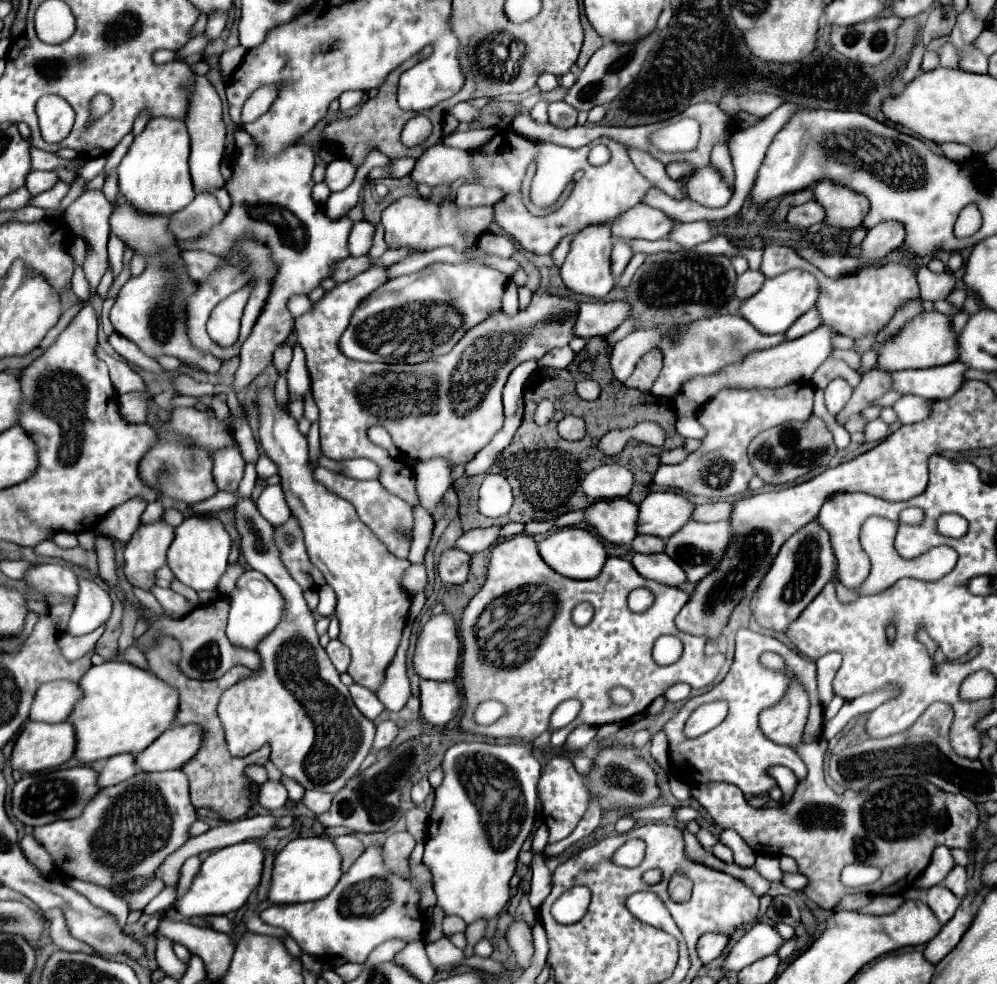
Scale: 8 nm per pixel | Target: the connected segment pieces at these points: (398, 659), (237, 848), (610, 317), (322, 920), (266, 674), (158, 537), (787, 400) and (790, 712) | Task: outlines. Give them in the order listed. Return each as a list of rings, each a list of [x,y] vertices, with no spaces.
[[[404,632],[398,652],[396,652],[394,660],[390,662],[390,668],[386,668],[382,688],[378,688],[378,692],[376,692],[376,696],[382,700],[382,704],[394,712],[398,712],[410,696],[410,684],[408,684],[408,676],[406,676],[408,644],[410,644],[410,632]]]
[[[240,842],[240,844],[232,844],[232,846],[212,852],[202,862],[188,892],[176,900],[174,908],[184,918],[226,916],[228,912],[238,910],[240,906],[246,904],[250,892],[258,886],[260,876],[262,876],[262,862],[264,862],[262,846],[258,846],[256,842]]]
[[[582,302],[574,322],[574,334],[580,338],[608,336],[620,322],[628,318],[630,304],[626,302]]]
[[[372,846],[364,850],[328,896],[314,902],[270,906],[260,912],[260,918],[270,926],[284,928],[288,936],[298,942],[302,952],[310,956],[322,960],[338,956],[362,964],[368,954],[388,938],[400,938],[404,942],[424,940],[424,918],[418,902],[416,886],[388,872],[382,864],[380,846]]]
[[[240,498],[234,504],[234,524],[240,534],[240,552],[246,564],[252,570],[262,572],[284,598],[284,614],[278,622],[278,628],[258,644],[256,652],[260,654],[260,668],[252,672],[252,676],[238,680],[232,688],[228,688],[218,702],[218,718],[226,732],[226,744],[232,756],[248,756],[260,746],[270,746],[272,764],[288,778],[302,784],[306,790],[320,790],[336,794],[360,768],[364,758],[372,750],[376,726],[366,720],[358,708],[354,706],[348,688],[340,682],[340,674],[332,666],[326,650],[318,644],[318,634],[314,630],[314,616],[304,600],[302,586],[290,576],[288,568],[280,558],[280,550],[274,542],[274,526],[262,518],[254,500]]]
[[[162,518],[142,524],[132,540],[126,544],[124,574],[136,588],[150,590],[154,586],[154,572],[166,564],[166,550],[174,540],[174,526]]]
[[[808,382],[788,384],[782,388],[758,388],[758,390],[722,390],[720,396],[708,400],[698,412],[698,422],[706,428],[702,446],[688,454],[688,458],[674,466],[660,466],[654,474],[654,484],[676,488],[684,494],[706,496],[710,500],[724,500],[736,494],[744,494],[754,468],[748,462],[746,450],[750,440],[762,430],[789,424],[792,420],[808,420],[812,414],[814,388]]]
[[[792,676],[786,696],[778,704],[762,711],[759,716],[759,726],[763,734],[777,744],[794,746],[807,766],[807,776],[802,782],[798,782],[796,792],[790,802],[780,804],[776,808],[752,808],[744,800],[744,794],[740,792],[740,788],[728,782],[706,782],[690,786],[691,795],[706,808],[706,812],[712,816],[712,820],[720,828],[732,828],[734,832],[738,832],[754,852],[764,850],[766,854],[794,858],[798,864],[798,872],[808,878],[808,884],[802,888],[802,892],[824,910],[832,910],[834,904],[840,900],[840,896],[844,896],[844,892],[854,892],[854,890],[844,890],[844,886],[840,886],[840,872],[846,864],[866,862],[882,870],[882,876],[874,884],[862,888],[864,892],[898,894],[914,884],[920,872],[928,866],[932,850],[938,844],[946,844],[948,848],[970,848],[972,846],[972,832],[978,826],[976,804],[968,800],[966,796],[944,792],[924,778],[898,774],[890,778],[872,780],[864,790],[858,790],[858,794],[854,790],[846,790],[842,794],[834,792],[826,784],[823,772],[824,757],[826,748],[828,748],[827,740],[823,738],[817,740],[820,742],[808,744],[802,742],[804,726],[808,720],[808,708],[810,708],[810,702],[808,702],[806,688],[796,676]]]

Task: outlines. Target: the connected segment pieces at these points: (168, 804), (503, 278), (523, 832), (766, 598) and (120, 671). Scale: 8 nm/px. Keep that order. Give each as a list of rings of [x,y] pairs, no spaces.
[[[182,770],[138,772],[122,784],[102,788],[84,808],[82,816],[34,828],[32,836],[48,850],[64,878],[78,878],[102,888],[144,878],[142,888],[126,894],[130,910],[144,910],[164,888],[162,880],[154,880],[154,872],[166,856],[190,838],[188,828],[194,820],[196,810],[190,802],[188,778]]]
[[[430,264],[424,270],[400,278],[392,278],[388,288],[392,290],[376,290],[372,296],[362,300],[356,308],[348,328],[340,336],[340,352],[346,358],[360,362],[386,362],[386,364],[420,364],[434,360],[438,356],[448,354],[458,340],[466,334],[466,330],[474,328],[490,316],[490,312],[498,312],[502,308],[502,294],[510,278],[494,268],[476,266],[476,264]]]
[[[458,742],[446,750],[442,768],[444,780],[434,792],[434,806],[430,810],[424,866],[432,874],[438,906],[444,914],[460,916],[466,924],[492,920],[510,900],[510,878],[516,872],[518,852],[536,818],[536,784],[542,766],[532,746],[524,742]]]
[[[812,520],[794,536],[790,536],[780,548],[772,568],[752,598],[752,614],[760,626],[784,632],[786,626],[798,618],[798,614],[820,594],[820,590],[830,580],[834,580],[838,586],[838,576],[834,576],[834,550],[830,548],[830,536],[818,524],[818,520]]]
[[[108,660],[92,666],[78,682],[82,698],[74,704],[68,722],[74,724],[78,744],[74,758],[82,764],[104,760],[114,754],[138,754],[148,748],[174,720],[178,708],[178,694],[168,684],[138,666],[122,660]]]

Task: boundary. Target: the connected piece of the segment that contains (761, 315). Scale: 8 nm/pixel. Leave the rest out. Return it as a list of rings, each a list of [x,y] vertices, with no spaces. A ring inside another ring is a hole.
[[[790,270],[776,278],[764,282],[764,286],[742,302],[738,314],[748,320],[758,332],[762,334],[784,334],[804,312],[808,312],[818,298],[818,284],[816,278],[804,270]]]

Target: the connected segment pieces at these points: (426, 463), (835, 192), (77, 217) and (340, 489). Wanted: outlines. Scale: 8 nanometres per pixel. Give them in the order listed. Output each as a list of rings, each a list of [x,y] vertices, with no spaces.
[[[418,460],[414,464],[418,480],[418,496],[422,506],[432,514],[438,500],[452,486],[452,468],[448,460]]]
[[[832,182],[820,184],[820,196],[816,194],[816,200],[826,210],[824,224],[842,230],[858,228],[870,210],[866,196],[858,192],[850,192],[848,188],[842,188]]]
[[[90,190],[84,192],[82,196],[78,196],[64,212],[64,224],[76,234],[80,236],[86,246],[88,246],[88,254],[84,260],[84,274],[86,280],[90,284],[90,296],[96,294],[96,288],[100,284],[100,278],[104,276],[106,268],[108,268],[108,252],[106,252],[106,244],[108,244],[108,236],[110,236],[110,226],[108,226],[108,216],[112,212],[112,204],[106,200],[106,196],[100,190]]]
[[[316,466],[314,476],[318,482],[322,482],[330,492],[338,494],[340,498],[354,504],[360,520],[374,532],[380,534],[380,540],[388,546],[388,550],[398,558],[408,558],[410,544],[412,544],[412,530],[414,530],[414,506],[404,502],[402,498],[390,494],[378,480],[354,480],[344,474],[326,470],[322,466]]]

